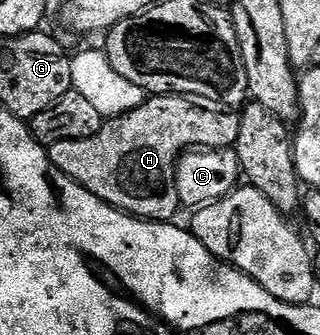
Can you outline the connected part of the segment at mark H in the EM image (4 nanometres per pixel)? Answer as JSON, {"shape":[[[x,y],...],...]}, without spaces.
{"shape":[[[161,94],[149,97],[138,108],[122,116],[107,119],[94,136],[82,140],[55,142],[47,147],[47,151],[52,163],[66,177],[72,178],[82,188],[94,192],[94,196],[98,196],[115,210],[122,210],[133,218],[143,218],[146,222],[172,222],[175,214],[182,210],[176,187],[176,165],[180,157],[185,150],[193,148],[226,150],[235,147],[239,127],[240,115],[231,109],[209,108],[207,105],[197,104],[188,96]]]}

